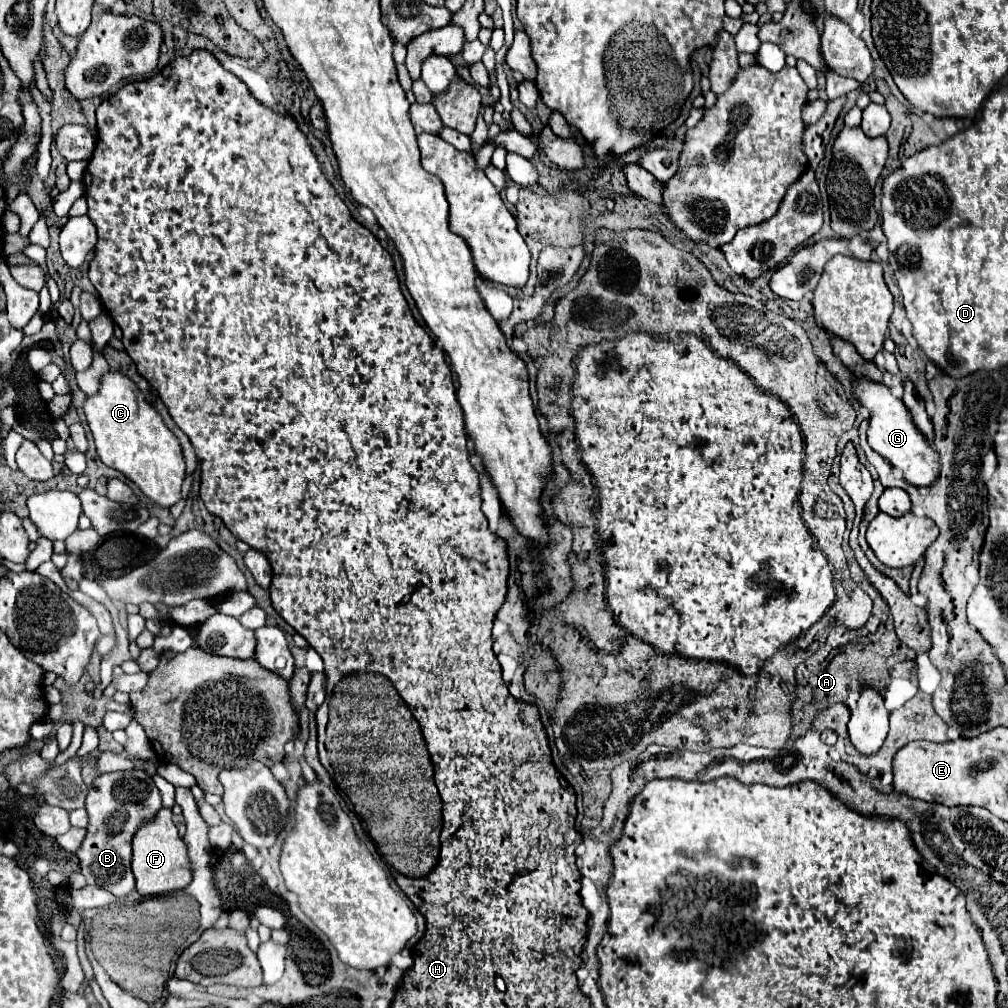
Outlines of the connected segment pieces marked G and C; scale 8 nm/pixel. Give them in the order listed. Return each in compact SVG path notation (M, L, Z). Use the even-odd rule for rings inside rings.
M857 378L857 386L855 386L855 398L871 410L871 420L869 420L869 446L879 452L883 458L887 458L895 468L899 468L903 472L903 478L913 484L913 486L931 486L933 480L939 474L939 454L933 450L933 446L929 444L929 440L921 434L921 430L913 424L911 420L911 412L905 408L905 404L901 400L897 400L891 390L883 384L871 382L871 380L863 380Z
M121 372L105 374L101 380L101 390L95 396L89 396L85 400L83 408L85 408L87 424L93 432L95 444L97 444L99 458L105 466L115 468L121 474L125 474L131 482L135 482L139 486L139 490L147 498L151 498L161 508L171 508L173 504L177 504L181 500L181 484L185 478L185 462L183 462L181 444L179 444L177 436L163 424L161 416L153 410L153 406L145 402L143 394L139 392L139 388L135 386L133 380L129 380Z

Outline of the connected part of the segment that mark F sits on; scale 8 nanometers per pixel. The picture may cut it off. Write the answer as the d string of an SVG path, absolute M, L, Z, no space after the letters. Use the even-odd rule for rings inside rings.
M161 808L157 818L147 826L141 826L133 838L133 874L137 880L137 892L141 896L159 896L183 890L193 878L187 846L179 838L172 817L172 810Z

